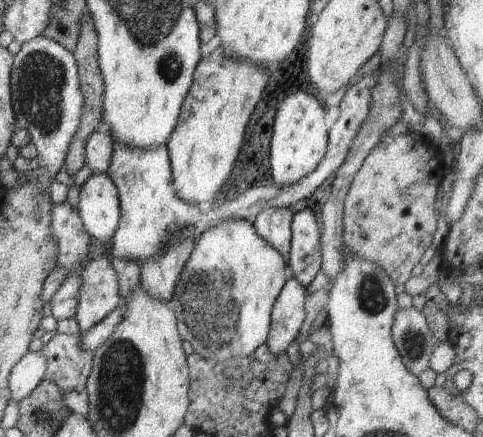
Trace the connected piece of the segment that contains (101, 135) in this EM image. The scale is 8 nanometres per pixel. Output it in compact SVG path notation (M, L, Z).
M105 129L95 131L88 138L85 145L85 164L92 169L92 173L108 174L112 162L112 150L114 140Z

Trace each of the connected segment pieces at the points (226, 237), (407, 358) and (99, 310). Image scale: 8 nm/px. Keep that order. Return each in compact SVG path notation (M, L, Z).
M224 220L196 239L194 252L190 254L174 298L167 306L176 316L180 337L190 342L202 358L214 358L216 362L224 358L246 358L262 344L267 344L272 310L287 280L286 263L282 256L256 234L252 223Z
M399 309L392 326L394 346L408 372L418 377L430 368L438 339L428 327L425 316L416 309Z
M104 255L92 259L82 271L76 302L78 307L74 320L80 332L88 332L124 303L119 294L117 274Z

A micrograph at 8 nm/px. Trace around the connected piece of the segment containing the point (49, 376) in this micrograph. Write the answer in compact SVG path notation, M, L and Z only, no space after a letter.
M57 332L48 344L42 346L40 354L47 361L45 379L54 382L60 388L60 392L64 394L64 406L70 410L70 413L82 414L86 417L89 412L87 379L94 361L94 350L82 350L80 342L82 342L80 332L69 336Z

